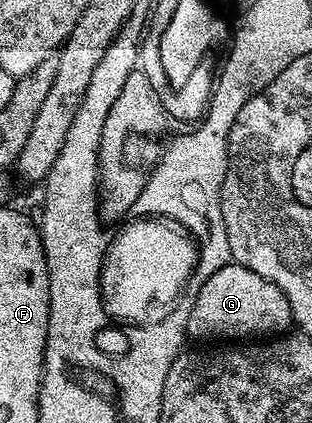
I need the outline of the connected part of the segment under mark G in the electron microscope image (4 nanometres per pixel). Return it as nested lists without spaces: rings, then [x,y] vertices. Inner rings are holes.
[[[224,264],[203,286],[199,286],[199,298],[195,298],[195,306],[191,306],[191,314],[187,318],[187,333],[197,342],[217,342],[220,336],[245,336],[241,338],[265,338],[270,334],[281,334],[293,324],[293,315],[287,294],[275,286],[275,282],[267,282],[263,274],[255,274],[255,270],[247,270],[242,264]]]

